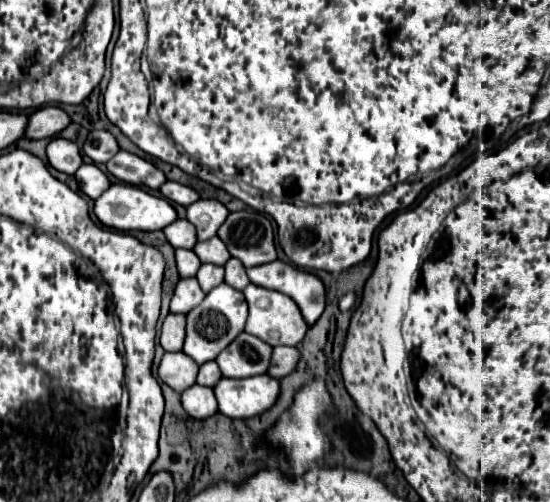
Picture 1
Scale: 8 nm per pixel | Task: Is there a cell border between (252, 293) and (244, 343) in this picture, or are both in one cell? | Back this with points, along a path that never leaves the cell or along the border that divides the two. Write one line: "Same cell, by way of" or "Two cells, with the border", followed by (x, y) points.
Two cells, with the border (244, 331), (257, 336), (257, 338), (273, 347)

